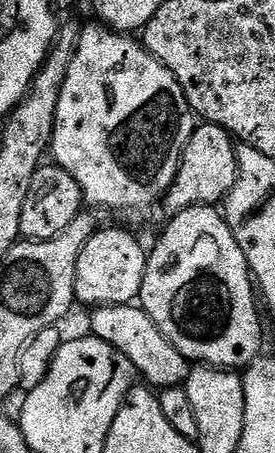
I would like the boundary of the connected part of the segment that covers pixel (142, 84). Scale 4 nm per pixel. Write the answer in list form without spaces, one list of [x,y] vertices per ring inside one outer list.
[[[101,23],[93,24],[81,26],[76,53],[72,55],[72,63],[68,63],[64,87],[60,87],[54,138],[50,141],[53,160],[76,179],[83,202],[91,210],[146,213],[173,187],[182,152],[196,128],[196,114],[172,71],[157,61],[137,36],[119,33]]]

